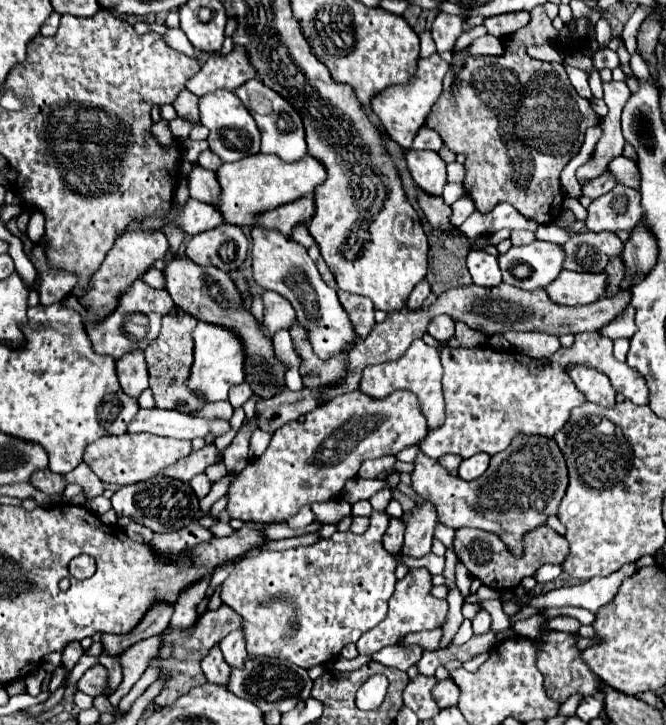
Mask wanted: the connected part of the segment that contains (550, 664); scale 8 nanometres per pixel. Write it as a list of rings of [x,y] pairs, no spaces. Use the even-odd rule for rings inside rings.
[[[543,632],[535,640],[537,646],[537,668],[545,676],[545,690],[549,698],[557,700],[563,704],[569,696],[573,694],[583,694],[583,696],[593,696],[599,692],[599,678],[589,670],[585,662],[579,658],[579,648],[573,642],[571,634],[565,632]]]

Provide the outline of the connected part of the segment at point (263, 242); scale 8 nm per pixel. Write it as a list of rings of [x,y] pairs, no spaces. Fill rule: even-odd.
[[[255,226],[251,230],[251,236],[253,236],[251,258],[255,282],[265,290],[273,290],[285,296],[293,304],[297,320],[307,330],[307,338],[313,346],[313,352],[321,360],[329,360],[331,356],[347,352],[357,342],[353,322],[347,310],[341,306],[337,292],[321,280],[313,260],[307,256],[307,250],[299,246],[293,238],[287,238],[277,230],[265,230],[261,226]]]

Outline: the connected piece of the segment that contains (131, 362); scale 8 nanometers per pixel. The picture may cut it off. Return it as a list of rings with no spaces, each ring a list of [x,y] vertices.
[[[143,350],[123,354],[117,360],[117,376],[123,392],[139,398],[139,394],[147,388],[147,364]]]

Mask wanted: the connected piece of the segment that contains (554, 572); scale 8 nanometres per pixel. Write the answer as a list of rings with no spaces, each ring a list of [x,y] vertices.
[[[545,564],[545,566],[541,566],[541,568],[537,570],[535,580],[537,580],[539,584],[545,584],[545,582],[555,580],[559,574],[561,574],[561,566],[555,566],[555,564]]]

